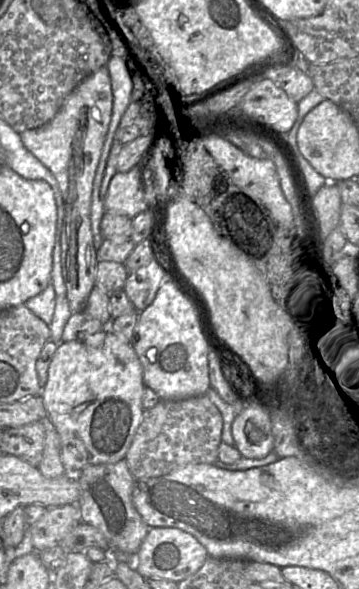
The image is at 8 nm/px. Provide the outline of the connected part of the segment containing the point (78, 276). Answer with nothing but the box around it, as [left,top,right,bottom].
[20,65,111,313]

